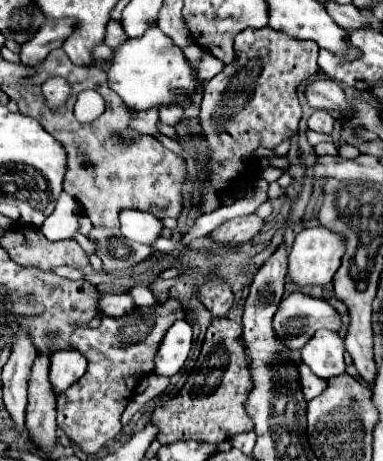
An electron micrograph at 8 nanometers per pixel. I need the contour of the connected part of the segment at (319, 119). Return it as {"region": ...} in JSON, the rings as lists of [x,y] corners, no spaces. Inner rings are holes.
{"region":[[[314,111],[312,117],[308,119],[308,127],[312,131],[320,131],[320,133],[332,133],[334,127],[334,119],[328,111]]]}

